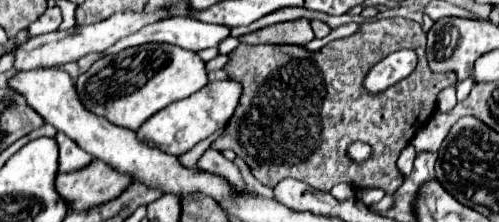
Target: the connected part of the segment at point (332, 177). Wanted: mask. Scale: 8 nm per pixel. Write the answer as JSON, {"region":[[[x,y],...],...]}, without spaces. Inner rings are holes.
{"region":[[[386,18],[386,20],[374,20],[360,24],[358,32],[348,38],[338,38],[332,44],[326,44],[318,52],[308,52],[302,46],[248,46],[240,44],[232,54],[230,62],[226,66],[230,78],[238,80],[242,84],[242,98],[240,104],[224,128],[224,132],[214,140],[212,148],[216,150],[234,150],[236,156],[240,156],[250,168],[252,174],[266,186],[276,186],[284,178],[296,178],[304,184],[310,184],[312,188],[318,188],[320,192],[330,192],[334,184],[348,182],[354,188],[382,188],[386,194],[394,194],[402,184],[402,174],[396,168],[396,160],[416,136],[420,126],[432,118],[436,110],[436,96],[442,88],[452,86],[456,82],[456,76],[452,72],[448,74],[436,74],[428,68],[426,62],[426,34],[418,22],[406,20],[406,18]],[[400,48],[414,50],[418,54],[418,66],[416,70],[394,84],[392,88],[386,88],[384,92],[370,94],[364,92],[364,76],[368,74],[368,68],[378,64],[382,58],[386,58],[390,52],[396,52]],[[352,142],[366,142],[372,146],[372,156],[360,164],[352,162],[348,156],[348,144]]]}

